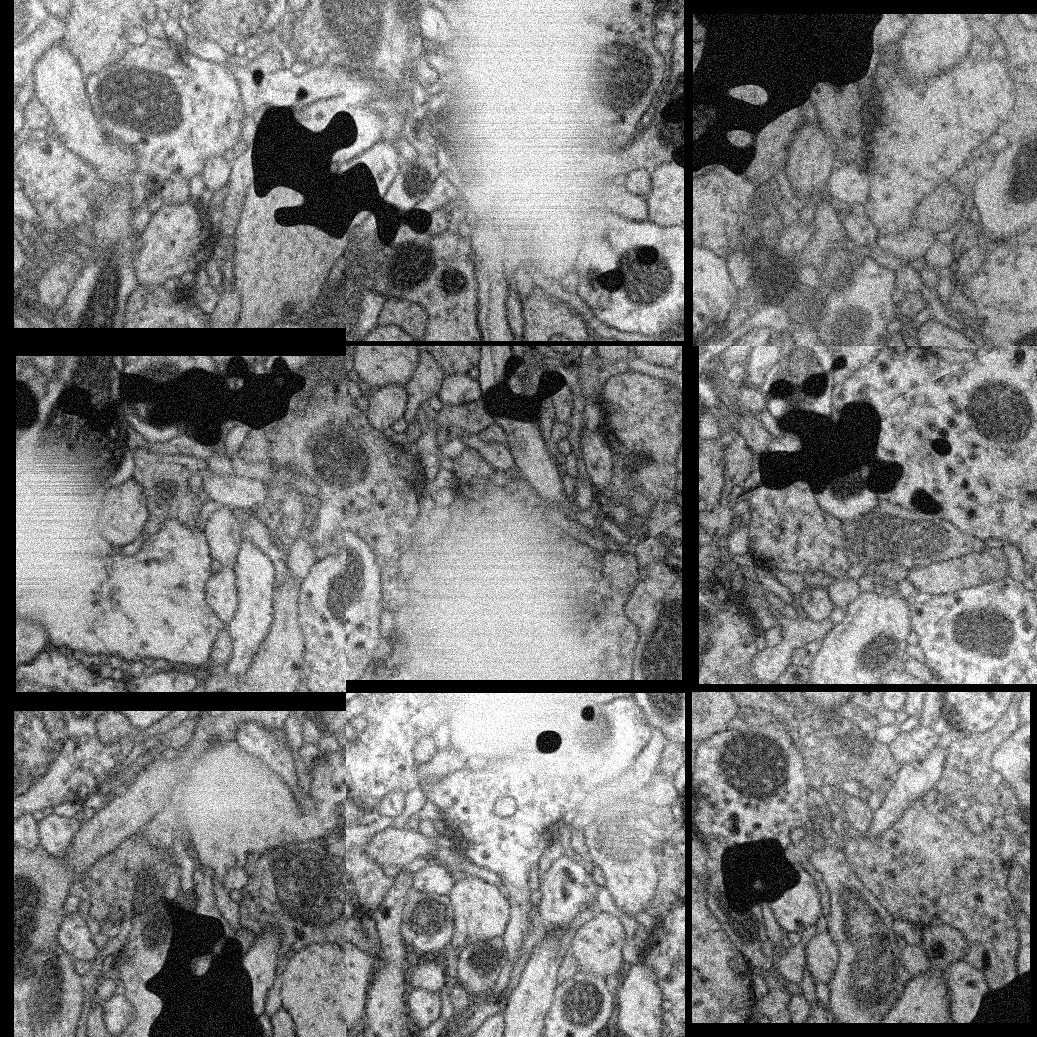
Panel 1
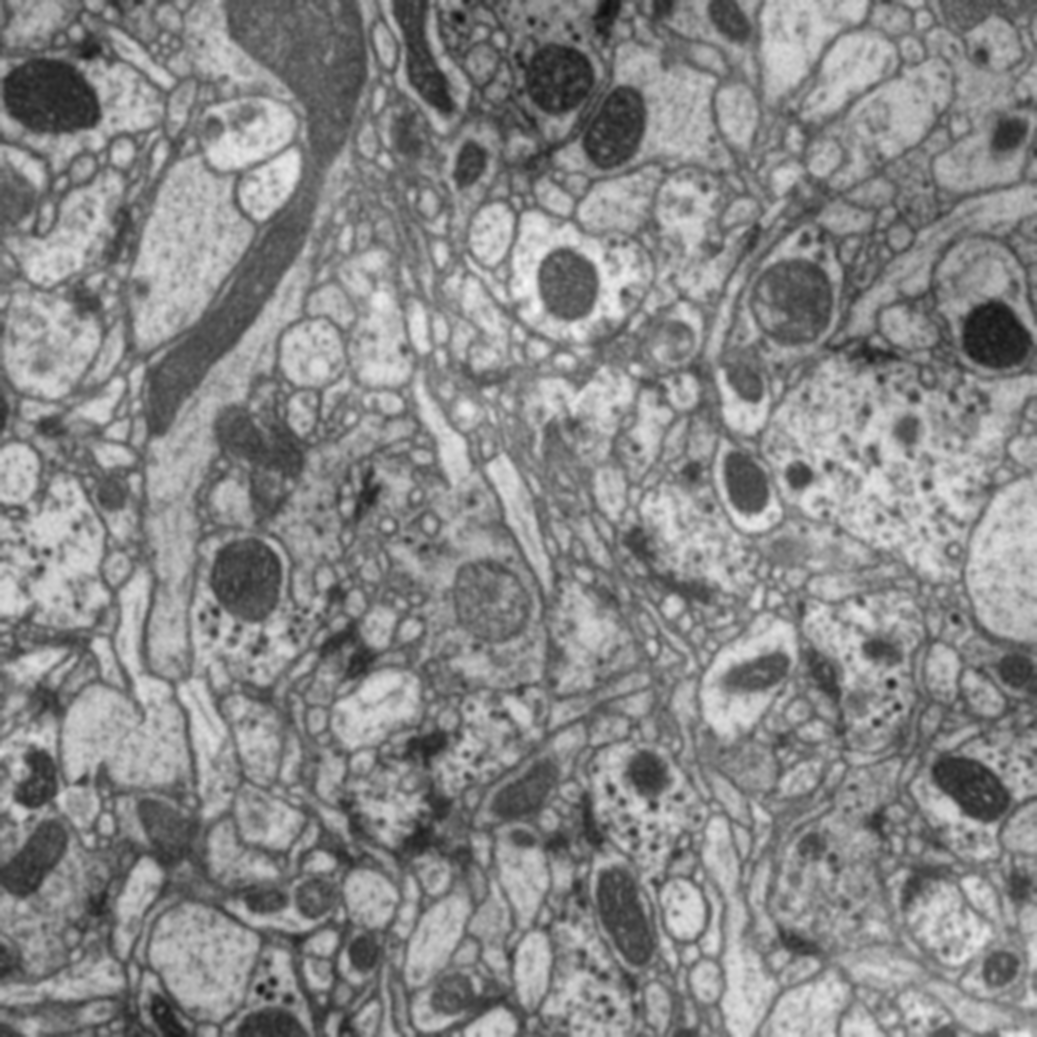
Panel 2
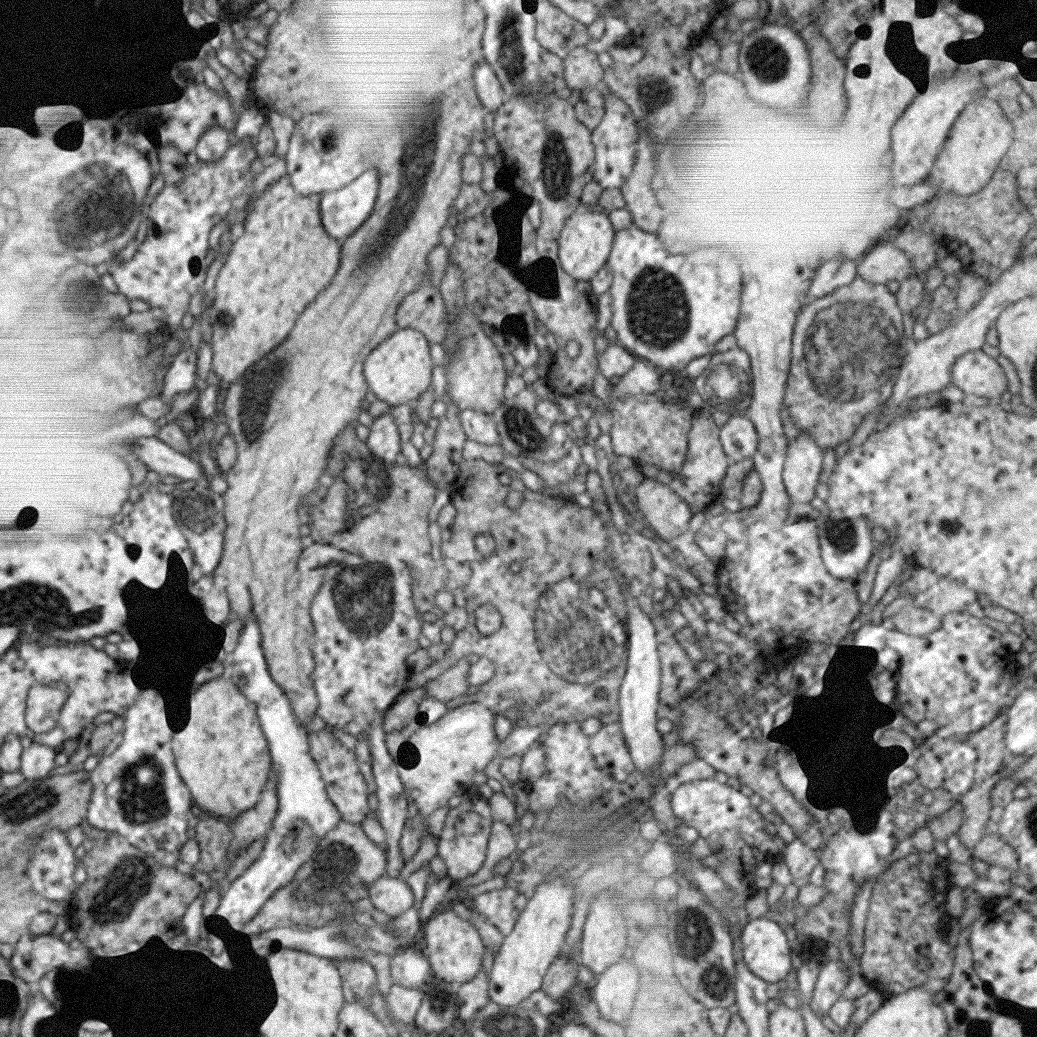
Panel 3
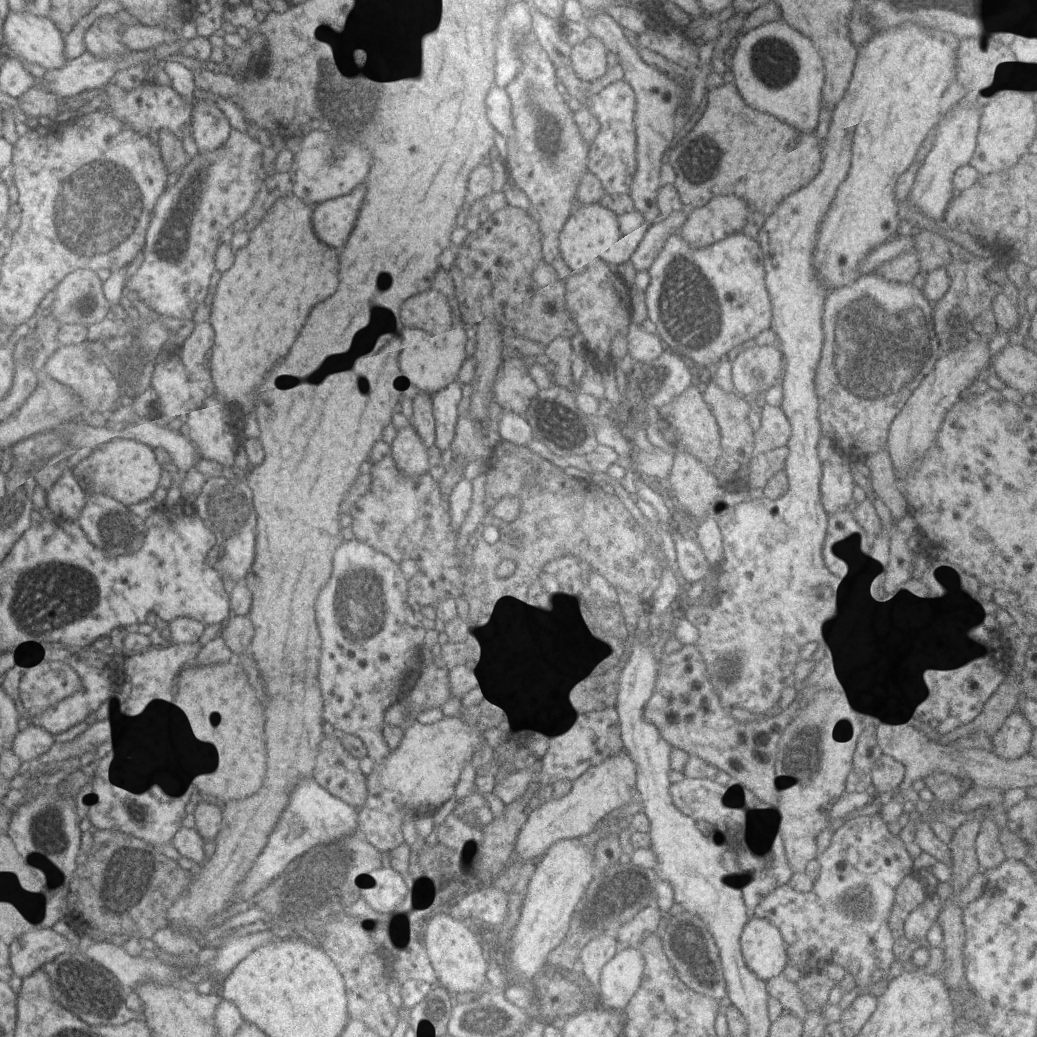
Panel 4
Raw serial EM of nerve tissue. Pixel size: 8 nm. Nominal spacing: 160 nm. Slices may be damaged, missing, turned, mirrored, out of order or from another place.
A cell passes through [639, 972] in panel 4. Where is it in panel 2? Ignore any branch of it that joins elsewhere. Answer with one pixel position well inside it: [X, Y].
[532, 961]

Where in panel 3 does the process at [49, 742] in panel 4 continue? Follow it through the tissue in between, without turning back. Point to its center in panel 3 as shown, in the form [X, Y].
[38, 761]

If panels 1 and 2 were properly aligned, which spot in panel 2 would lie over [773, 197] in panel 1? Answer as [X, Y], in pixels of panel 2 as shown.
[691, 190]

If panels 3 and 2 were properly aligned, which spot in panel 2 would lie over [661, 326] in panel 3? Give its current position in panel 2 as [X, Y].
[574, 309]

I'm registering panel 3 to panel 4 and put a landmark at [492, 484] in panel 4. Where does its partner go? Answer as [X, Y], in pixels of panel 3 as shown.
[462, 492]

